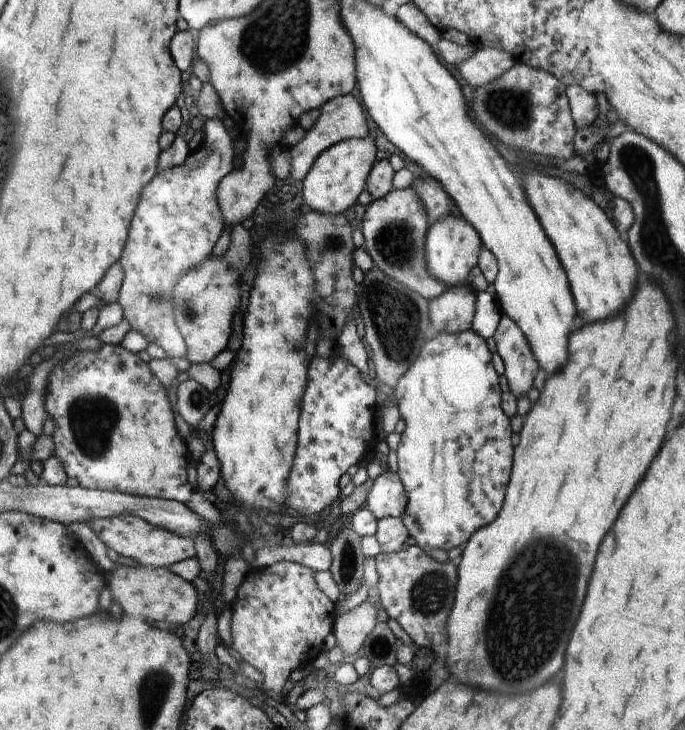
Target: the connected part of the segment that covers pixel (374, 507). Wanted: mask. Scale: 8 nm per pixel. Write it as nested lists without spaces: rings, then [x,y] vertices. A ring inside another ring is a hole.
[[[386,470],[373,481],[364,506],[378,520],[386,517],[401,520],[406,510],[407,494],[398,474]]]

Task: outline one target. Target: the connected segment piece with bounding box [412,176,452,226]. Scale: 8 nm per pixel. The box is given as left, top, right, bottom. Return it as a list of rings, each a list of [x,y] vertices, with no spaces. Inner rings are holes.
[[[430,176],[425,180],[416,178],[412,189],[424,203],[429,226],[451,214],[452,200],[436,179]]]

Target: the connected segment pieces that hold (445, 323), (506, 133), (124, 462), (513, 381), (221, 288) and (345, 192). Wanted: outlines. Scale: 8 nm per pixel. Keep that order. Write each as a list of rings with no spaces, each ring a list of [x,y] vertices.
[[[467,284],[450,288],[440,297],[430,299],[429,319],[435,336],[471,330],[476,299],[476,292]]]
[[[516,62],[495,81],[475,88],[473,94],[470,116],[476,126],[480,123],[486,128],[486,136],[494,134],[506,146],[554,158],[568,160],[576,155],[573,143],[576,130],[569,110],[567,86],[544,69]]]
[[[101,344],[95,351],[74,351],[49,374],[46,410],[54,420],[54,453],[64,472],[76,478],[80,487],[118,491],[141,497],[158,497],[184,504],[194,492],[188,482],[187,433],[174,410],[168,390],[152,374],[137,353],[121,345]]]
[[[502,313],[493,337],[505,366],[509,390],[517,398],[517,413],[524,416],[530,410],[527,393],[541,366],[538,366],[524,333],[508,315]]]
[[[210,256],[199,265],[192,265],[192,270],[172,290],[173,319],[187,346],[185,358],[190,362],[210,363],[227,349],[234,315],[240,313],[241,276],[223,258]]]
[[[370,135],[364,138],[349,138],[325,150],[313,162],[303,178],[303,198],[316,212],[322,215],[337,215],[357,204],[363,194],[368,175],[377,161],[378,148]]]

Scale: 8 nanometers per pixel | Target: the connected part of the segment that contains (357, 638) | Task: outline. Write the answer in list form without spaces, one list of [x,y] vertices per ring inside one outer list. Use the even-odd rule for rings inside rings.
[[[367,597],[360,605],[342,615],[337,615],[333,624],[333,633],[346,659],[356,657],[366,637],[378,622],[378,611],[375,602]]]

